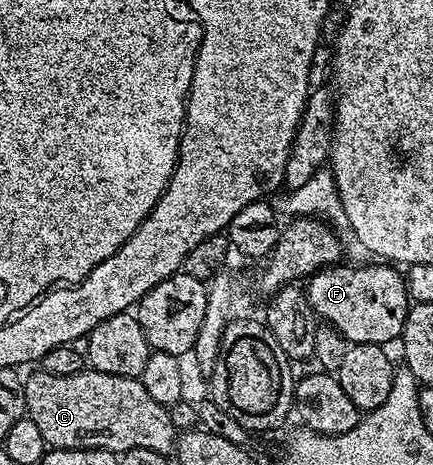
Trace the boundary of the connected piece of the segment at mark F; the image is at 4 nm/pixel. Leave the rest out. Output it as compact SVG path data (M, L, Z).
M387 263L363 265L360 269L350 269L343 264L320 269L318 273L312 273L306 282L305 292L316 318L333 326L353 345L387 347L390 341L398 342L403 336L409 308L404 274Z

